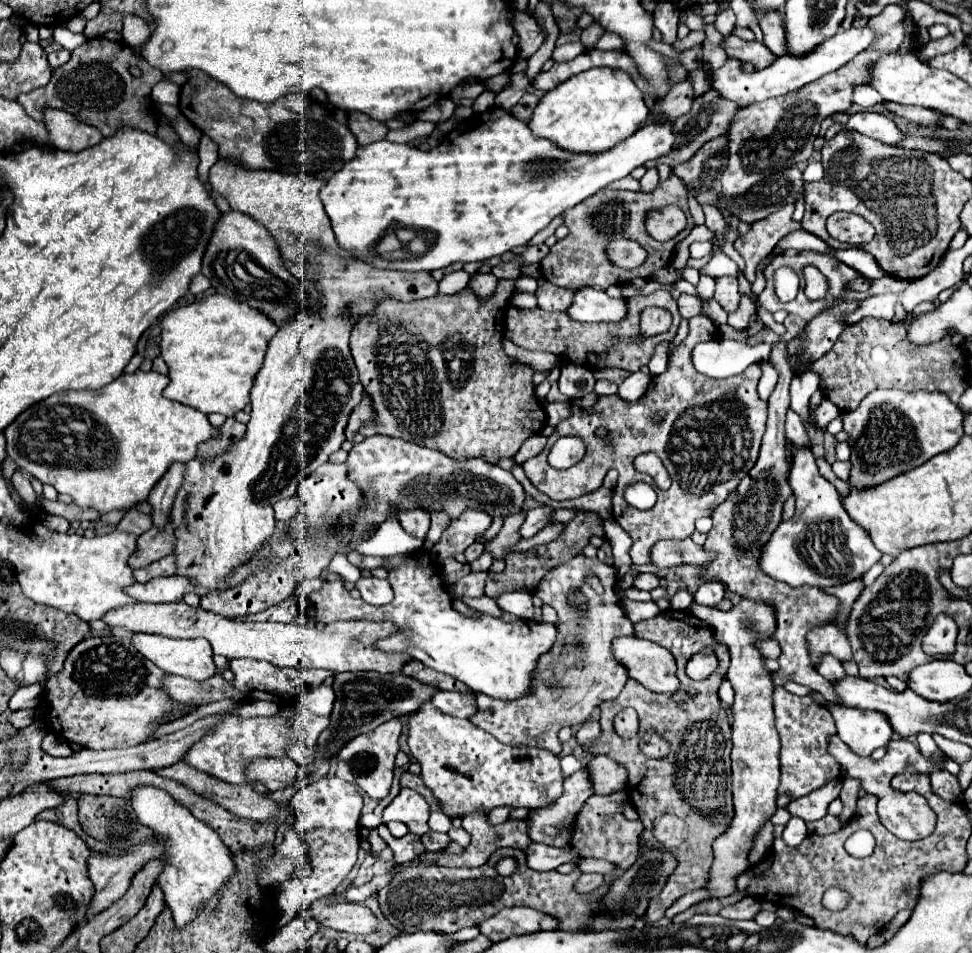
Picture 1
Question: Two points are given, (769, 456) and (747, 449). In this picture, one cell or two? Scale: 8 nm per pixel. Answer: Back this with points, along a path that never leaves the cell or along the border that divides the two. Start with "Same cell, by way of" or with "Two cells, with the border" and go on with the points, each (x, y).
Two cells, with the border (726, 500), (735, 492), (741, 480), (747, 476), (751, 468), (754, 468), (757, 463), (762, 439), (766, 432), (768, 402)

